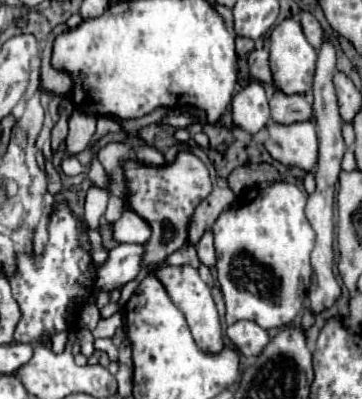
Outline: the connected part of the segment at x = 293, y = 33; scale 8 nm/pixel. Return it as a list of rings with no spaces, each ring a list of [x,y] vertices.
[[[285,19],[281,21],[271,37],[271,55],[269,55],[269,67],[271,67],[271,75],[273,75],[273,85],[283,91],[285,95],[303,95],[311,89],[313,85],[313,73],[315,73],[315,59],[317,59],[317,51],[309,45],[309,41],[303,35],[303,29],[299,25],[297,19]]]

